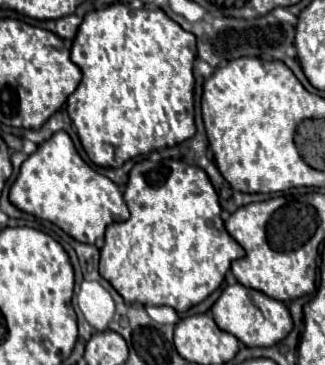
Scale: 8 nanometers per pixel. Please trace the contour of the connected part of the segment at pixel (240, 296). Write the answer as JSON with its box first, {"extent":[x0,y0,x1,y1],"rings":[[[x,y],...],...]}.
{"extent":[211,283,293,347],"rings":[[[241,283],[227,285],[223,289],[221,297],[211,307],[211,315],[213,315],[215,323],[223,331],[229,331],[231,335],[235,335],[247,347],[269,347],[269,345],[275,345],[281,339],[285,339],[289,335],[291,327],[293,327],[291,315],[289,315],[287,307],[281,301],[267,297],[261,291],[243,287]]]}

